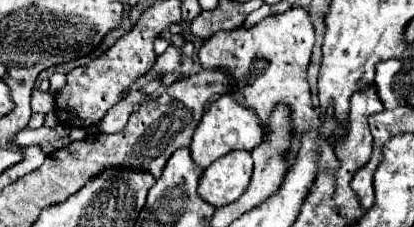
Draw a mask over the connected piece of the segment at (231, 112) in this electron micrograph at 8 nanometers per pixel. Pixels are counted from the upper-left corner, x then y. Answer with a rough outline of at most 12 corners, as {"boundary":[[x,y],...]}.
{"boundary":[[227,93],[209,105],[189,149],[209,167],[263,137],[255,109]]}

